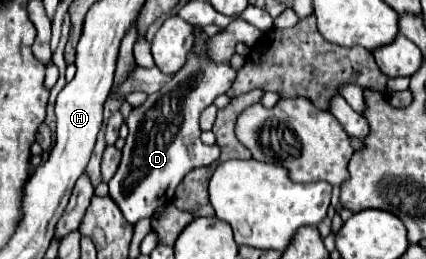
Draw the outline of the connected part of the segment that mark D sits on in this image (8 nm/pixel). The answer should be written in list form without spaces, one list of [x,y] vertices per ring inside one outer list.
[[[202,28],[196,30],[198,42],[186,60],[186,66],[172,78],[170,84],[166,84],[166,88],[150,94],[142,106],[132,108],[126,120],[128,138],[122,148],[122,160],[108,186],[110,196],[130,224],[136,224],[140,218],[152,218],[158,206],[172,202],[176,186],[190,170],[210,166],[220,156],[218,146],[202,144],[198,118],[202,110],[216,100],[216,96],[230,90],[236,72],[230,68],[230,64],[208,60]]]

